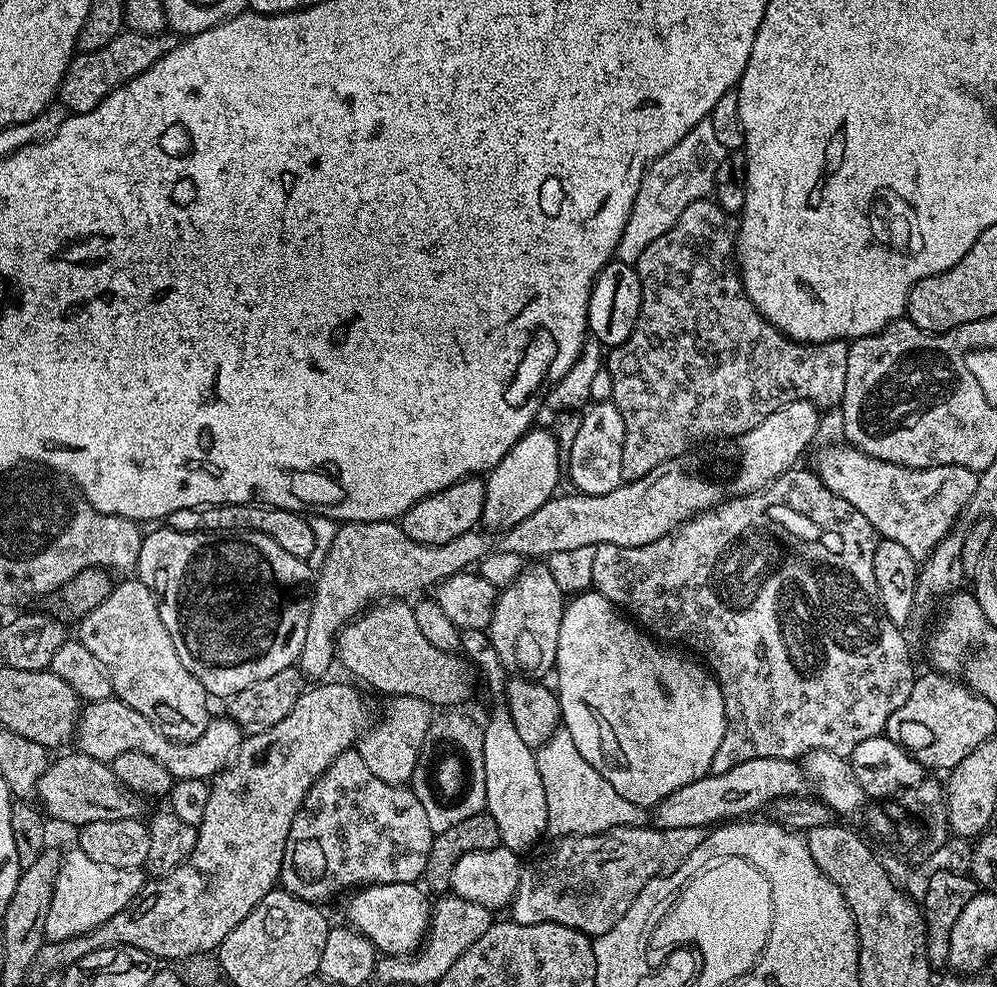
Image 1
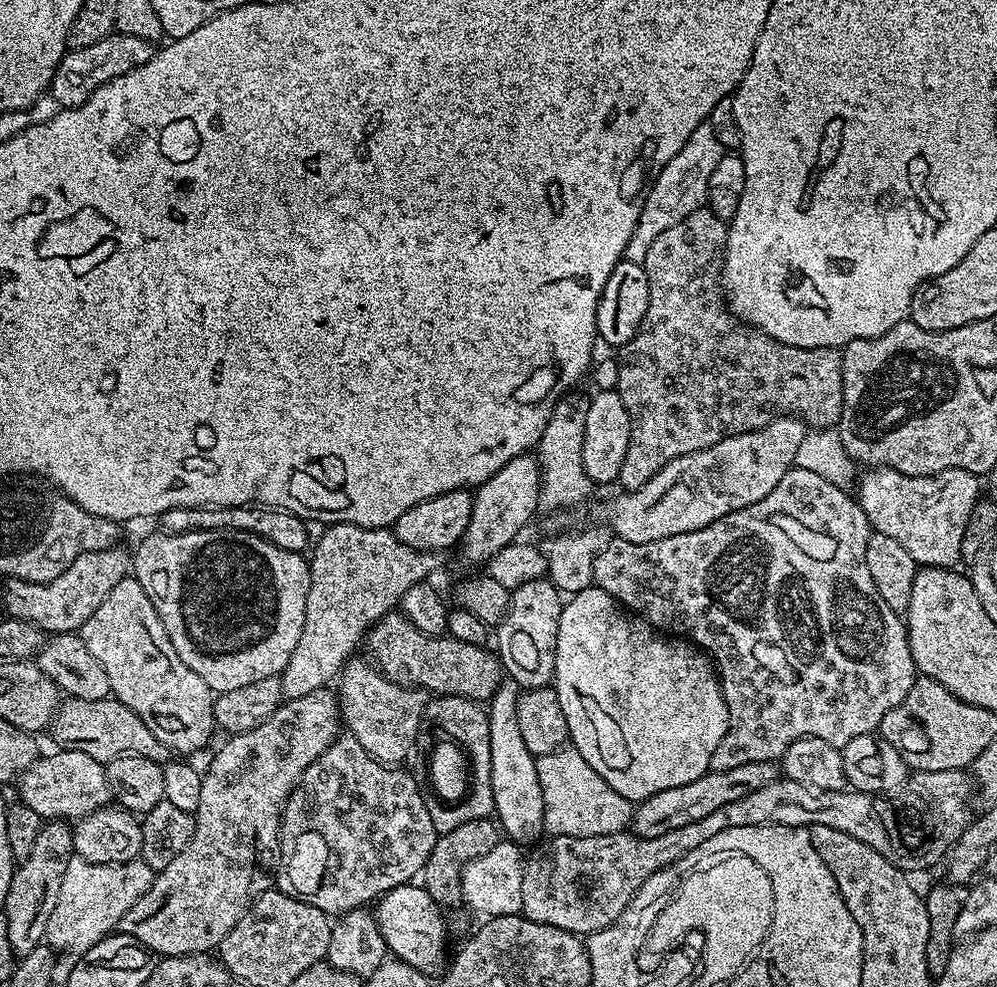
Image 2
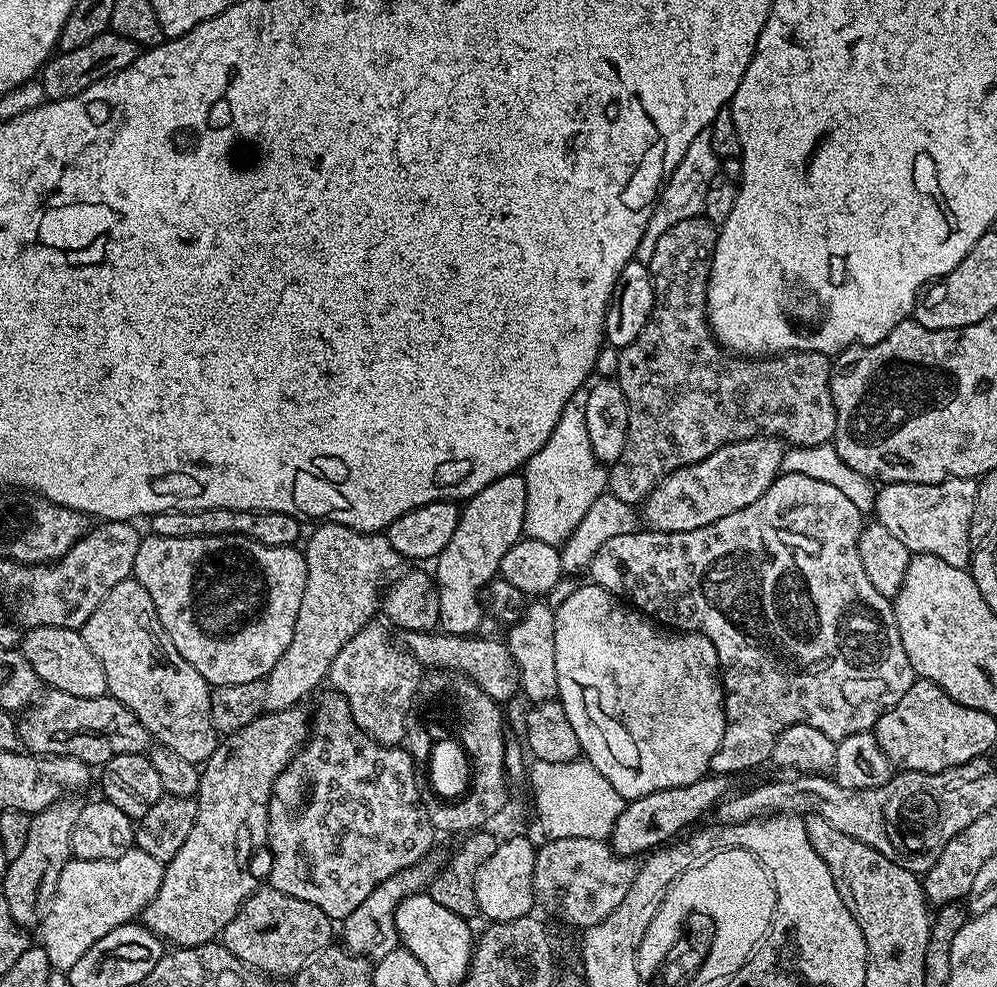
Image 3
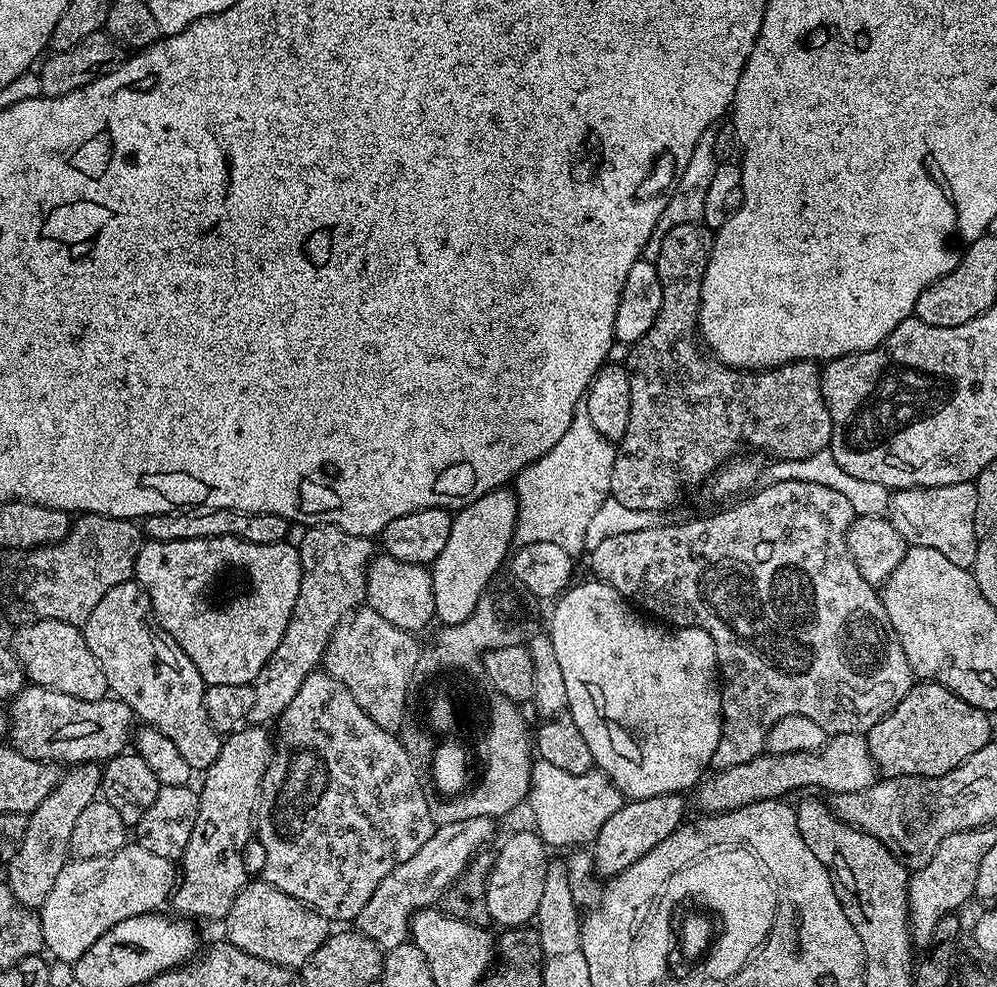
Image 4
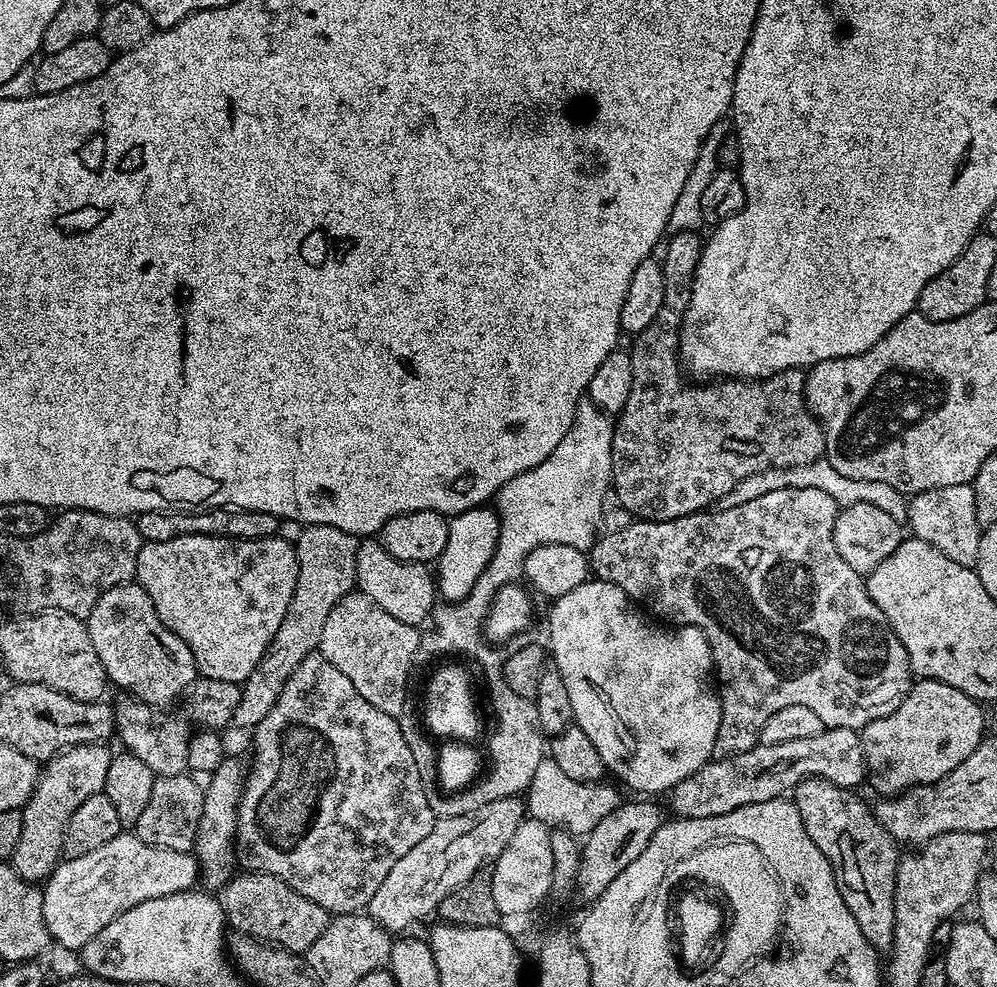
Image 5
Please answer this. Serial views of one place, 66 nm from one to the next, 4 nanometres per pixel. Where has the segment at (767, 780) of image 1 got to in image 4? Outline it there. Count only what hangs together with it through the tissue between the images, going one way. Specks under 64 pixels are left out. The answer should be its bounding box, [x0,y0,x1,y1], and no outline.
[594,792,686,878]

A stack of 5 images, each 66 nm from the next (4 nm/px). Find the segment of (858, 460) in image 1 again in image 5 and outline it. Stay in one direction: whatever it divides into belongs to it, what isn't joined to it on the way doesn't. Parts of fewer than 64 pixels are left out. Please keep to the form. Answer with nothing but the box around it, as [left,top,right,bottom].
[907,484,981,568]

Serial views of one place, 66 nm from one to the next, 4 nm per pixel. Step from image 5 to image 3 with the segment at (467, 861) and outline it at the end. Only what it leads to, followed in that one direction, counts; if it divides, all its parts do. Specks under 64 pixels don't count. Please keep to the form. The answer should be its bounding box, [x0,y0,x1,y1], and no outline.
[342,858,438,962]

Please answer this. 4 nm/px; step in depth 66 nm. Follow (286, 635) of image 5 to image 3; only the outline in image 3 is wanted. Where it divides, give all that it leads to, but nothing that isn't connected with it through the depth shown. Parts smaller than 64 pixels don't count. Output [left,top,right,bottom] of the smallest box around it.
[264,522,402,712]

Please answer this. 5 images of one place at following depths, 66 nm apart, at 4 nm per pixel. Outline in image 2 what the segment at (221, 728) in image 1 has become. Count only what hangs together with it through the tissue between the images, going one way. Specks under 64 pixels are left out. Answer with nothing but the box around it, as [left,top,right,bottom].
[50,698,170,762]

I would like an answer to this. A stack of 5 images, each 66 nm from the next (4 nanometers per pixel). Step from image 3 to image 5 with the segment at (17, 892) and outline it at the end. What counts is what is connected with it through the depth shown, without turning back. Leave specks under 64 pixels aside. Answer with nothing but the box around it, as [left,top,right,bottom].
[10,743,113,882]

